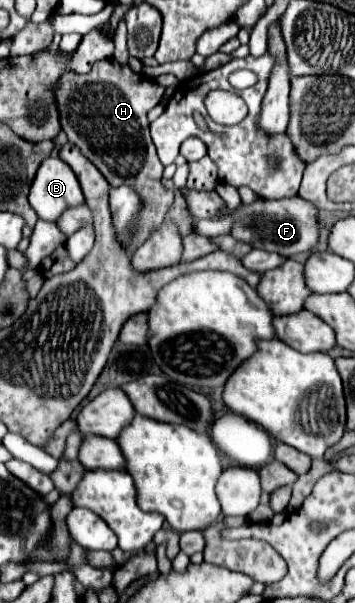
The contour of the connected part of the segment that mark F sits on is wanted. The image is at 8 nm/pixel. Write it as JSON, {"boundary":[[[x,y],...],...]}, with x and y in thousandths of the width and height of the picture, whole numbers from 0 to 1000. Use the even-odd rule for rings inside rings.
{"boundary":[[[842,323],[820,330],[718,330],[707,340],[679,337],[656,357],[651,393],[685,400],[718,413],[746,413],[758,420],[786,420],[797,426],[820,426],[854,416],[876,416],[899,396],[893,376],[893,343],[854,333]]]}

